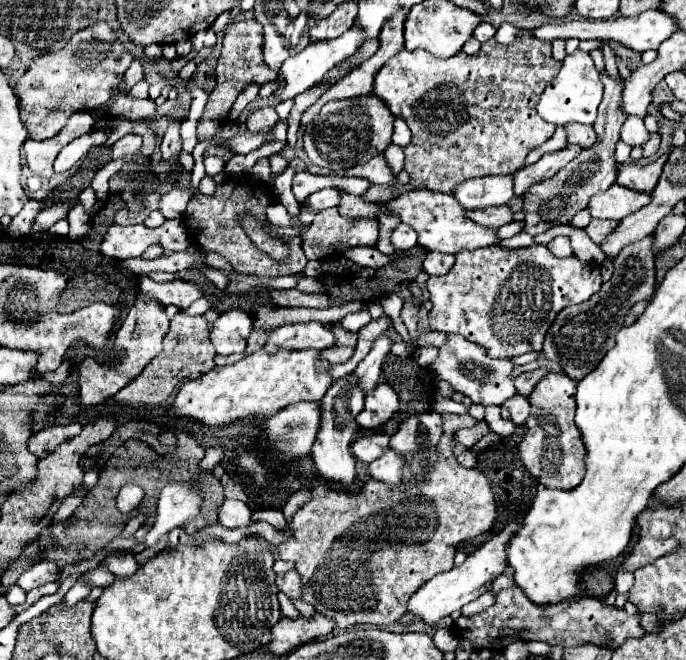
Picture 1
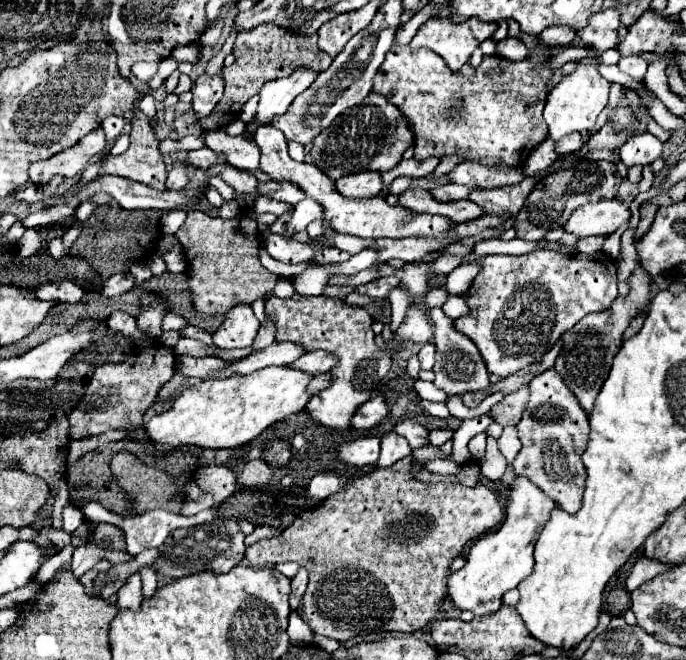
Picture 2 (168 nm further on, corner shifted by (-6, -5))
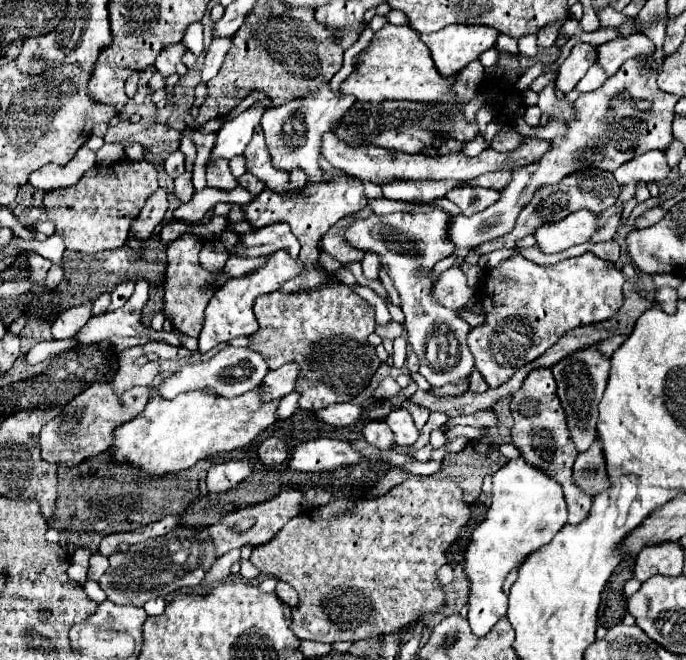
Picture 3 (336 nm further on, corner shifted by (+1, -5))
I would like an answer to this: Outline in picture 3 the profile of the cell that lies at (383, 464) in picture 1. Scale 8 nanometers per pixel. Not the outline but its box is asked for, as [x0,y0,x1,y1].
[363,422,393,450]

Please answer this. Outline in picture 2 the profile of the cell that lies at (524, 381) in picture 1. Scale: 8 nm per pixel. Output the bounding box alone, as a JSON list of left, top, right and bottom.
[490,386,528,426]

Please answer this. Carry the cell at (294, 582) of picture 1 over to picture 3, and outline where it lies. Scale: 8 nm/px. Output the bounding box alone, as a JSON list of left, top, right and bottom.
[275,582,297,606]

